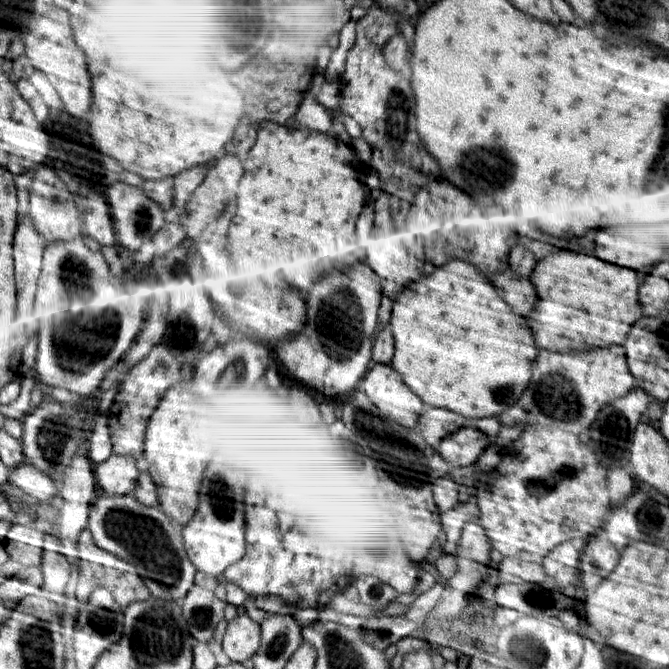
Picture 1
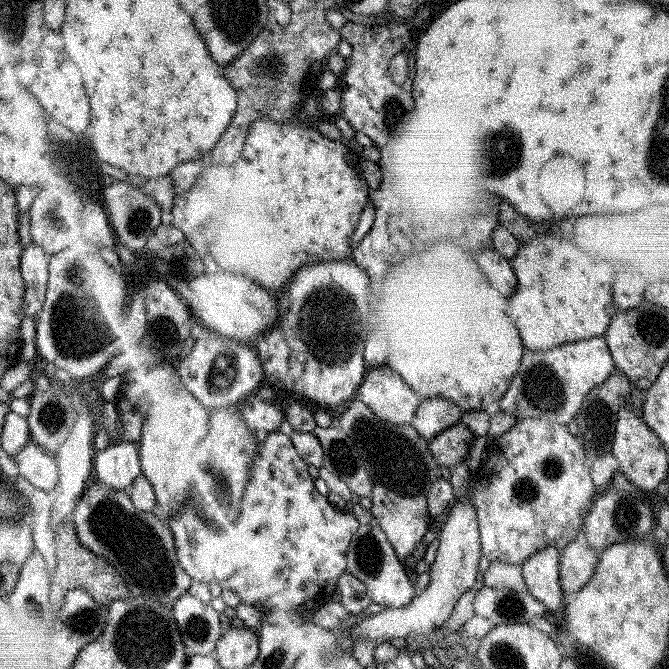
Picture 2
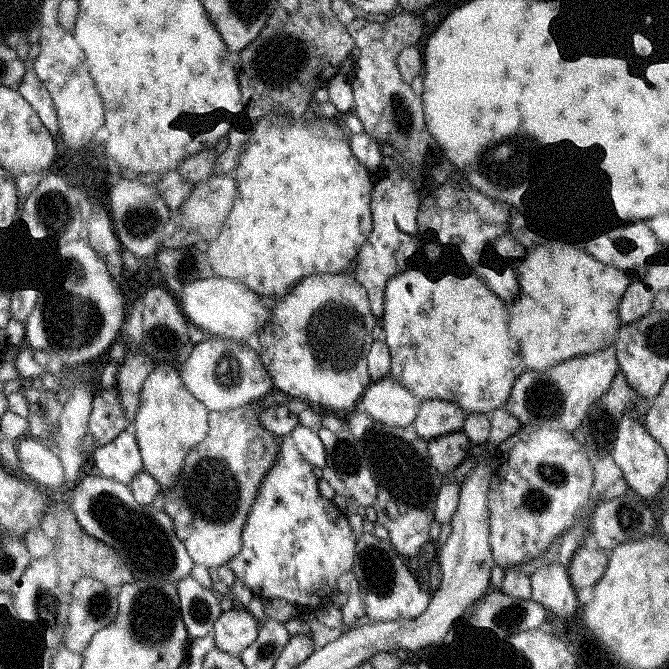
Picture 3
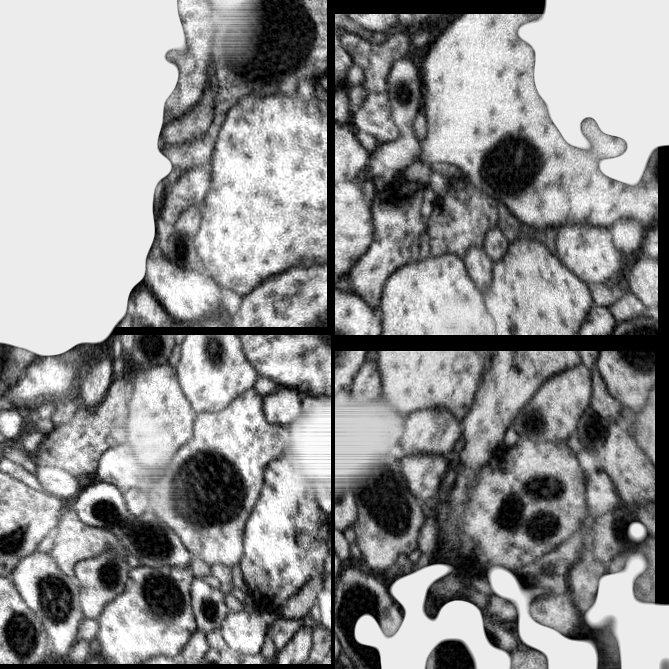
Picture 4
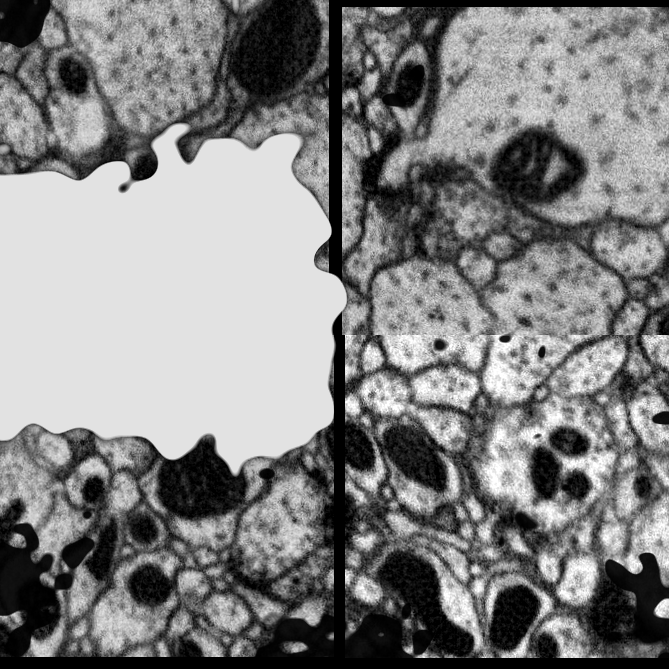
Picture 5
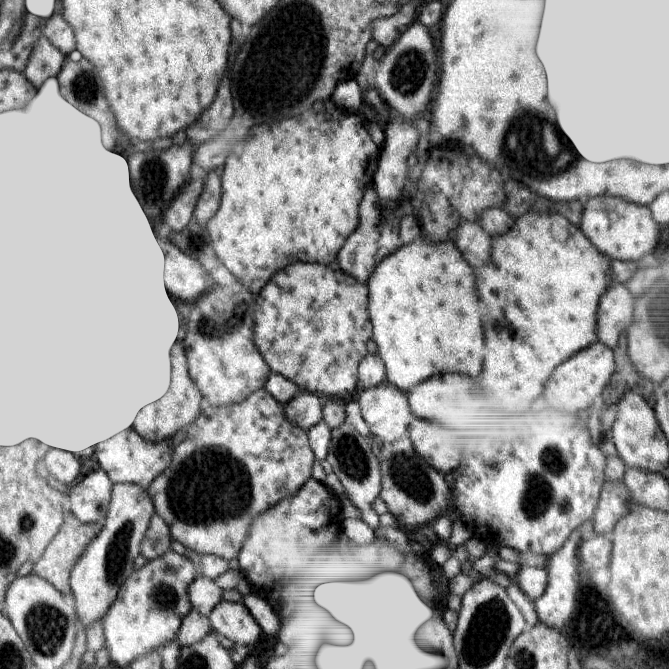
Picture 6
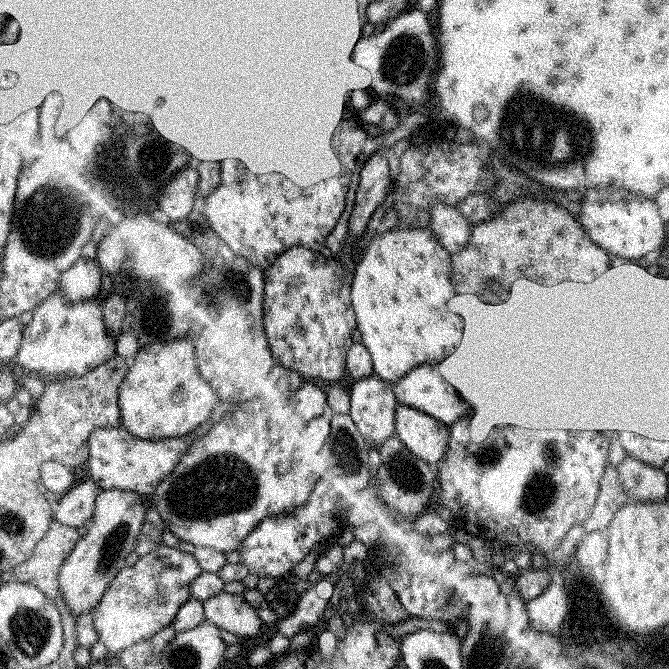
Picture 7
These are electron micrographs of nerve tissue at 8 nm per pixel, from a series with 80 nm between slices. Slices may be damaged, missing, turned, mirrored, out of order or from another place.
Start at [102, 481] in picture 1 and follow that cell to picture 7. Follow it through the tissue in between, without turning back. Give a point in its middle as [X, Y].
[120, 464]

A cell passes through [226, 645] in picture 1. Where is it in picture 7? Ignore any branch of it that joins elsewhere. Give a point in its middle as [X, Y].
[231, 613]

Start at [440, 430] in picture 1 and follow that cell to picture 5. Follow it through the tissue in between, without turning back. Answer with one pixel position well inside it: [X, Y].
[451, 386]

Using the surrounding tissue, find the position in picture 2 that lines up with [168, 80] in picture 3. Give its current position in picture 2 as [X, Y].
[156, 84]

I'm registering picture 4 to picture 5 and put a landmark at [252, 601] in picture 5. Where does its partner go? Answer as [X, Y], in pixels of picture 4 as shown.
[261, 622]

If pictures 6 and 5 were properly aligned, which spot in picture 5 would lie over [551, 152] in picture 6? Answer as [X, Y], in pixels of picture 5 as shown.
[557, 168]

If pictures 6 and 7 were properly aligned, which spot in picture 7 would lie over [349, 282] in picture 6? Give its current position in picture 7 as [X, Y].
[339, 269]

